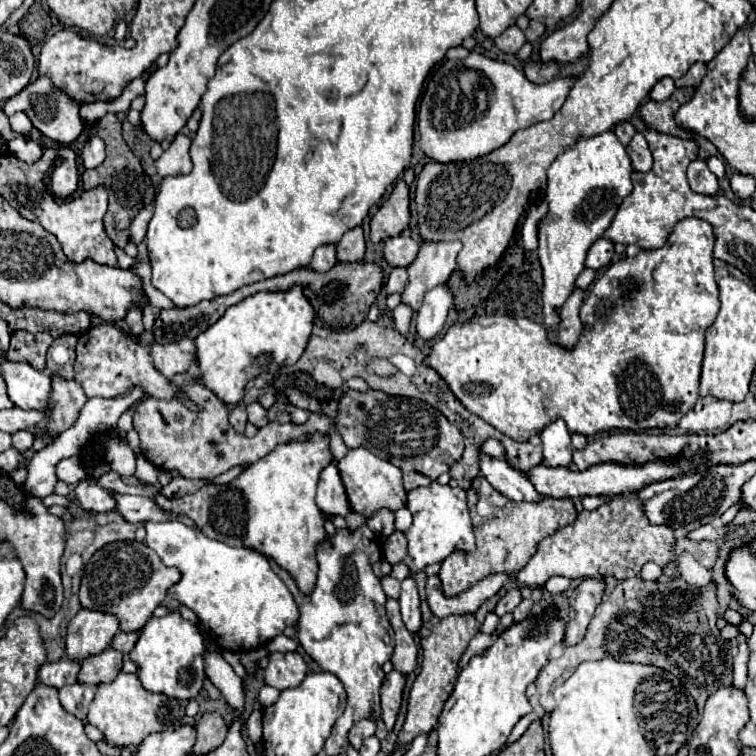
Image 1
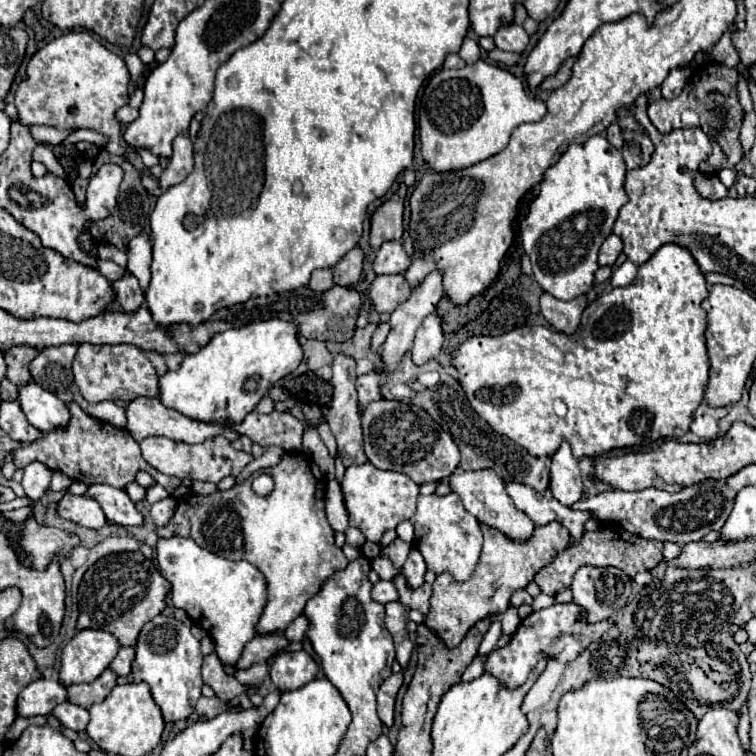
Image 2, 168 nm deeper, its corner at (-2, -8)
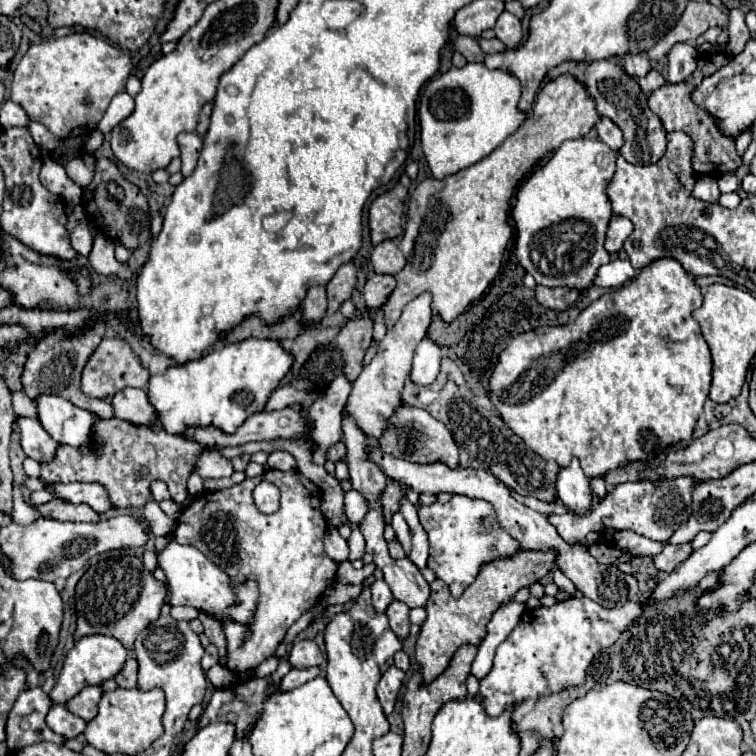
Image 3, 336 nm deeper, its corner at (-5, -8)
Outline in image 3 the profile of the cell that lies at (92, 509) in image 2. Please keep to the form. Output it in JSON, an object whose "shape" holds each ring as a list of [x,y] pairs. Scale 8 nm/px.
{"shape":[[[54,499],[54,501],[40,505],[38,509],[44,517],[52,517],[58,521],[86,521],[86,523],[100,521],[100,515],[96,511],[92,511],[92,507],[88,507],[86,503],[74,505],[64,499]]]}

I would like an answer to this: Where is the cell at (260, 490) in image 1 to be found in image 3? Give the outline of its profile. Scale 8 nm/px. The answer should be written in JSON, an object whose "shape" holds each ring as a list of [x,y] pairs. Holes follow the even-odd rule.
{"shape":[[[268,469],[264,475],[244,479],[240,485],[232,485],[230,489],[216,493],[208,491],[182,511],[180,519],[176,521],[174,541],[200,549],[218,567],[224,567],[234,583],[252,577],[260,585],[250,639],[242,641],[246,627],[240,623],[222,623],[228,639],[226,667],[236,673],[258,667],[276,651],[288,627],[298,621],[304,611],[316,605],[324,589],[336,581],[338,563],[324,551],[326,531],[328,523],[320,509],[320,489],[312,481],[304,479],[304,475],[300,475],[296,469],[286,473]],[[262,479],[272,481],[282,493],[280,509],[272,515],[258,511],[252,499],[252,489]]]}

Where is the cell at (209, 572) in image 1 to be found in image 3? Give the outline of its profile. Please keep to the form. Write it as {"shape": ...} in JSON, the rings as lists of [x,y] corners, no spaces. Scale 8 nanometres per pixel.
{"shape":[[[170,541],[166,549],[158,555],[158,565],[166,573],[170,605],[188,605],[216,617],[218,621],[236,621],[246,627],[250,627],[250,623],[254,621],[254,611],[258,603],[258,583],[254,579],[232,585],[230,575],[216,567],[210,559],[206,559],[202,551],[192,545],[180,545],[176,541]]]}

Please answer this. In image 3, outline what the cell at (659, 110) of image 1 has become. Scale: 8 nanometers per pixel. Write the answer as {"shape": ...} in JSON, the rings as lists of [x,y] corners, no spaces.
{"shape":[[[704,53],[700,55],[697,62],[696,71],[692,74],[688,81],[678,83],[678,85],[662,85],[660,89],[656,89],[650,97],[648,97],[648,107],[652,109],[654,115],[660,117],[662,125],[666,131],[686,131],[688,135],[692,135],[692,139],[696,139],[696,151],[694,151],[694,167],[696,173],[700,175],[708,175],[708,177],[720,177],[726,171],[736,171],[740,165],[740,157],[736,153],[736,139],[732,139],[730,135],[724,135],[718,129],[716,117],[712,117],[708,111],[704,111],[702,107],[694,105],[692,101],[692,92],[700,85],[704,77],[712,75],[714,71],[718,71],[720,67],[724,67],[728,63],[728,57],[724,53]]]}

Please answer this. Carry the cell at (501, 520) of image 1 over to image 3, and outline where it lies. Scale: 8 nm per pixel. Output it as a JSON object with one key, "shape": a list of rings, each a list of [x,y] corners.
{"shape":[[[518,551],[510,557],[500,557],[482,565],[476,581],[456,599],[450,595],[450,589],[444,581],[436,579],[430,589],[432,595],[426,603],[426,621],[420,629],[420,637],[416,643],[416,659],[422,667],[424,683],[436,679],[450,663],[452,655],[462,643],[478,645],[486,637],[486,625],[492,619],[494,611],[508,603],[514,593],[522,587],[528,587],[534,581],[540,581],[548,571],[554,569],[556,551]]]}

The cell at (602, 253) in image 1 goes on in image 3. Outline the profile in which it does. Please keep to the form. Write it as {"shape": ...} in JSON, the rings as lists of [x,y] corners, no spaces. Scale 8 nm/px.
{"shape":[[[612,217],[610,219],[610,227],[608,227],[608,233],[606,233],[606,251],[612,255],[612,253],[618,253],[624,245],[624,241],[628,239],[628,235],[632,233],[632,223],[624,217]]]}

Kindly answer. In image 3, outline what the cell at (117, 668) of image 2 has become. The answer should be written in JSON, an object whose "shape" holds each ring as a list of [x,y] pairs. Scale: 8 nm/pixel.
{"shape":[[[130,655],[122,667],[122,671],[114,677],[116,683],[124,689],[134,689],[136,687],[136,673],[138,673],[138,661],[134,655]]]}

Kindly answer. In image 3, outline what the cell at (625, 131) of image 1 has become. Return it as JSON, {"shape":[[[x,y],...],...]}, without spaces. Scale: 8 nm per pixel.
{"shape":[[[602,117],[602,119],[596,123],[596,131],[598,131],[598,137],[600,137],[608,147],[612,147],[614,151],[618,151],[618,149],[624,145],[620,127],[614,125],[608,117]]]}

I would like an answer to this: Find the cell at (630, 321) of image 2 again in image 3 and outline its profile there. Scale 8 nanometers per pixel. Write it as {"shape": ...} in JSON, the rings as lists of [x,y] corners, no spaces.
{"shape":[[[660,257],[652,261],[648,267],[644,267],[630,283],[588,305],[576,317],[574,323],[568,323],[562,327],[538,327],[538,329],[516,335],[508,343],[508,347],[498,355],[498,363],[494,365],[492,375],[488,379],[488,399],[492,407],[498,411],[498,415],[502,417],[502,421],[544,461],[554,459],[560,467],[566,467],[572,457],[578,457],[586,477],[602,477],[610,469],[616,469],[618,465],[628,461],[652,459],[668,445],[692,437],[694,425],[702,413],[702,405],[708,399],[710,381],[712,381],[712,359],[710,359],[710,349],[702,337],[700,325],[692,317],[692,311],[698,309],[700,305],[702,305],[702,291],[694,283],[692,275],[676,259]]]}

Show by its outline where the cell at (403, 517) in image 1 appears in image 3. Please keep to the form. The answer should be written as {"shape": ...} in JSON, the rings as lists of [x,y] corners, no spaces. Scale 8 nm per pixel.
{"shape":[[[396,513],[392,517],[392,527],[396,531],[396,539],[402,543],[404,551],[408,553],[410,547],[412,547],[412,531],[410,531],[410,527],[408,527],[408,523],[406,523],[406,519],[404,519],[402,513]]]}

